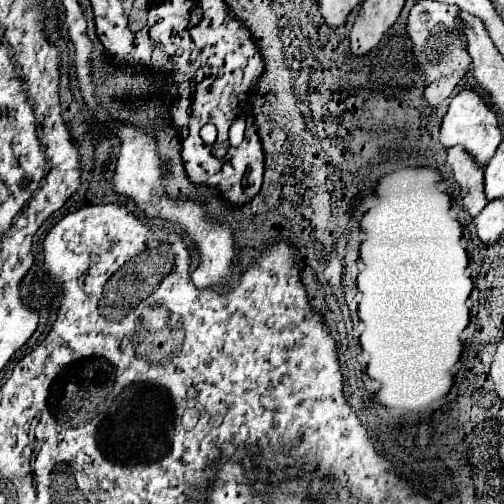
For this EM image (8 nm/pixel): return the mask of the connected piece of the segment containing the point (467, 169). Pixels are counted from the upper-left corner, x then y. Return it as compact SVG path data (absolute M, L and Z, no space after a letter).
M460 145L448 149L448 165L452 167L454 179L460 185L464 209L476 217L488 203L484 195L484 169Z

